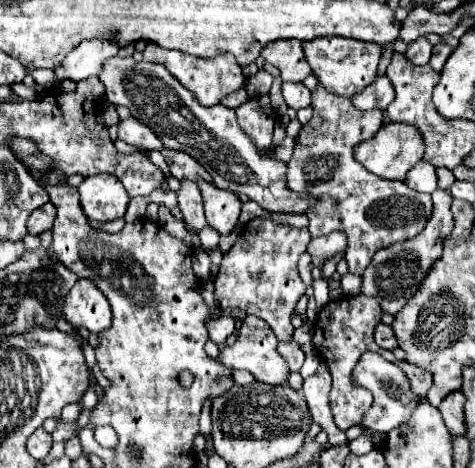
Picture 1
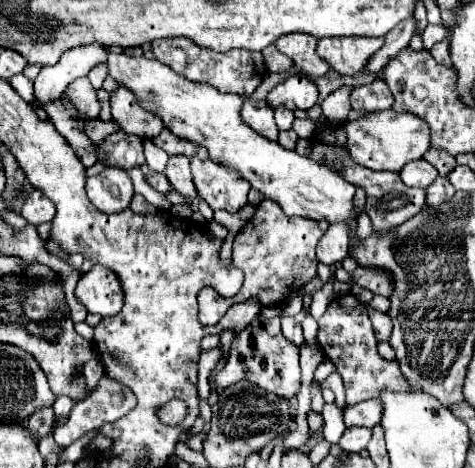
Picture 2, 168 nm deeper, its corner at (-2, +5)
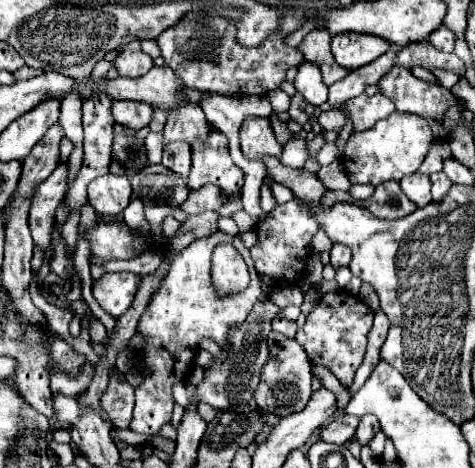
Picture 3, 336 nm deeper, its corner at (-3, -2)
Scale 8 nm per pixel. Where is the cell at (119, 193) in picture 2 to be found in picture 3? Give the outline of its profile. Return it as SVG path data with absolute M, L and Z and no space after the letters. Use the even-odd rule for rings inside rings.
M105 174L87 186L89 204L103 216L121 214L131 202L131 182L125 176Z

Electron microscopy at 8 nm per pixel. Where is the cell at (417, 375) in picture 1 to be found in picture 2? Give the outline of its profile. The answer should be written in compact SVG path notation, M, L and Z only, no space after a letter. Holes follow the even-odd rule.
M352 293L332 299L326 313L318 319L318 325L320 325L318 343L324 355L334 363L336 371L344 379L346 405L354 405L364 399L376 399L380 397L382 389L420 391L420 389L414 389L414 385L410 385L406 377L402 377L398 361L386 361L384 357L380 357L376 349L378 341L374 337L374 331L368 319L368 311Z

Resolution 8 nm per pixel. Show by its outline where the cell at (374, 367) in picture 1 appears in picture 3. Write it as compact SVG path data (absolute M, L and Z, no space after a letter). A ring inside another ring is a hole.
M341 414L333 422L325 424L323 428L319 428L317 430L317 438L323 440L323 442L329 442L329 444L345 444L355 434L357 424L359 424L359 418L357 416Z

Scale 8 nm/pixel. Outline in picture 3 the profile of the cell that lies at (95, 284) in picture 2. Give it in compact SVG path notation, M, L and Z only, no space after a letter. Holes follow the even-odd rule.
M107 272L105 276L93 282L93 296L107 314L119 318L129 310L135 292L139 288L139 282L141 276L131 272L115 272L115 274Z

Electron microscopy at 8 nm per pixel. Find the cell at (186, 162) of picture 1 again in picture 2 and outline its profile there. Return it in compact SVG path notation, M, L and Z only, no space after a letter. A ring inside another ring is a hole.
M164 129L158 137L154 137L152 139L154 141L154 145L156 147L160 147L160 149L164 149L168 155L184 155L184 157L194 157L194 155L198 155L198 157L202 157L202 159L206 159L208 157L208 153L206 153L206 149L198 149L198 145L194 145L194 143L190 143L190 141L186 141L186 139L180 139L180 137L176 137L176 135L172 135L168 129Z

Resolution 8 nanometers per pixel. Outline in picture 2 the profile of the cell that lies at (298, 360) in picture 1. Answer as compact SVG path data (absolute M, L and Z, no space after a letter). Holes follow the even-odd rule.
M282 317L282 333L288 341L294 341L294 345L298 345L298 347L304 343L302 327L294 317Z

